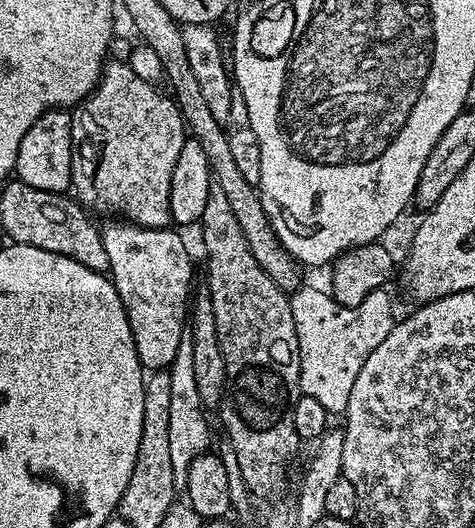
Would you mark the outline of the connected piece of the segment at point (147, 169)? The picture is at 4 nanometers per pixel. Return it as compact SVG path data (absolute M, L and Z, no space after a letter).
M120 62L120 64L109 63L105 67L96 89L87 98L75 105L72 112L72 188L74 192L77 192L75 195L78 197L79 203L93 213L117 212L120 215L117 217L133 224L139 224L141 228L166 228L172 224L172 215L170 214L170 178L174 178L174 162L178 162L178 154L182 151L182 146L186 139L186 125L175 99L167 91L165 91L166 93L159 92L156 88L159 87L153 81L138 78L138 74L134 74L134 70L127 62Z

